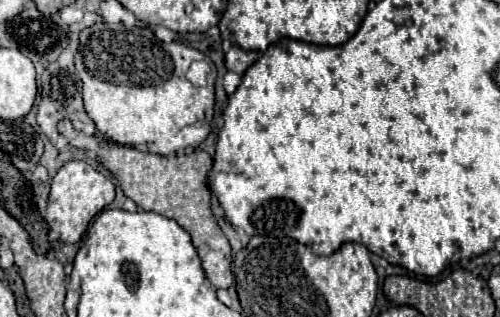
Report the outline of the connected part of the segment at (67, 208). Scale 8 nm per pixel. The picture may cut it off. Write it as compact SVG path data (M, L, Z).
M71 160L61 166L61 170L55 174L51 182L49 208L47 208L45 220L49 228L61 234L63 242L75 244L83 238L95 214L99 214L105 206L109 206L113 198L115 198L115 184L107 176L103 176L101 172L97 172L93 166L89 166L83 160Z

